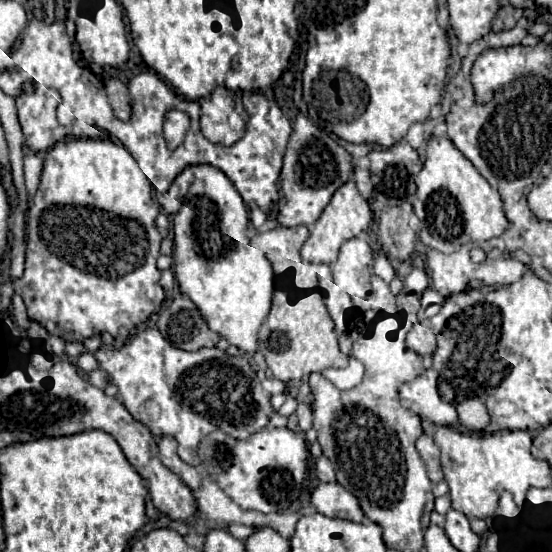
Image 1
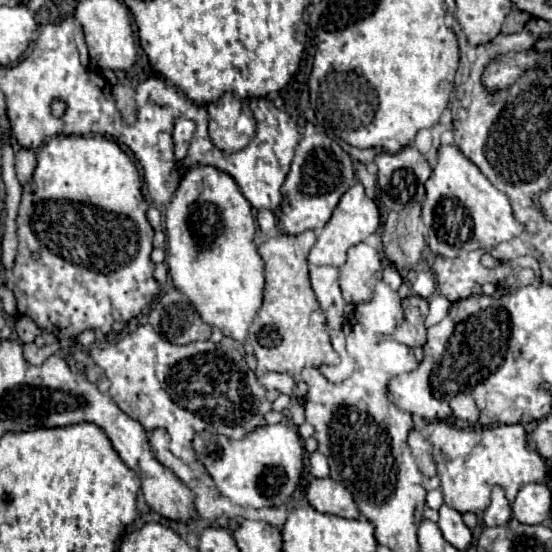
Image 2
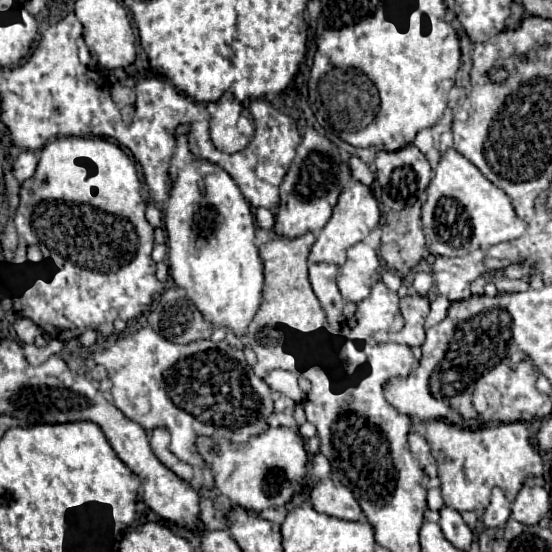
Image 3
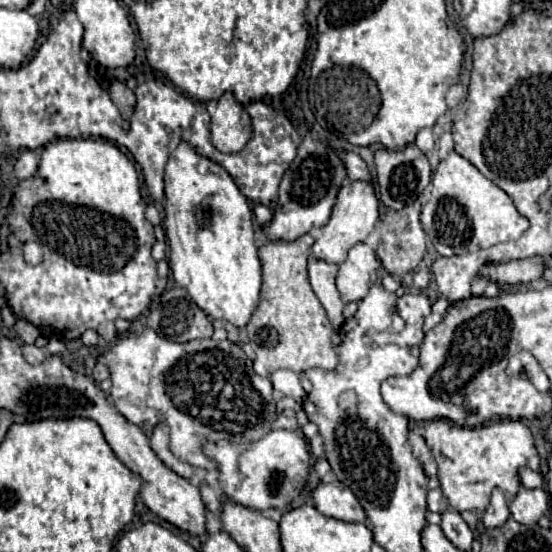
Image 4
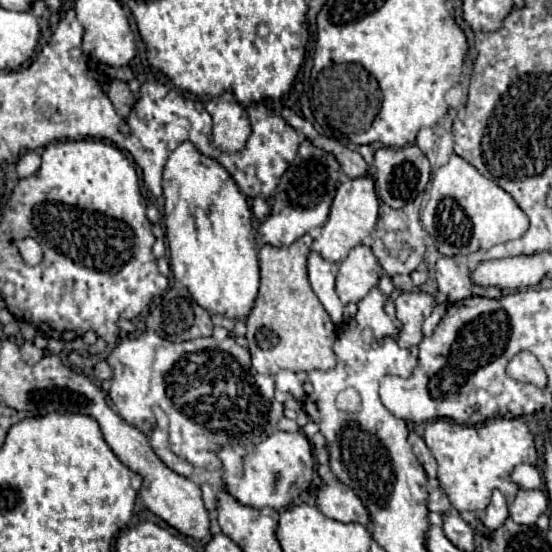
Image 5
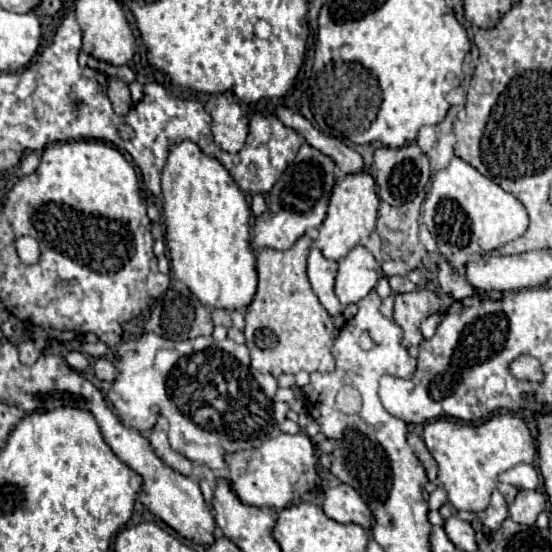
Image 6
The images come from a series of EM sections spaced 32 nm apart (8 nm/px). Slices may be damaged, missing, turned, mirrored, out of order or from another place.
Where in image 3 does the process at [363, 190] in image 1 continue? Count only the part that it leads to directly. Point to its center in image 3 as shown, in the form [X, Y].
[360, 170]

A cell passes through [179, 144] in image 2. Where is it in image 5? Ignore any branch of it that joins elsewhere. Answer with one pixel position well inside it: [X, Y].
[209, 223]

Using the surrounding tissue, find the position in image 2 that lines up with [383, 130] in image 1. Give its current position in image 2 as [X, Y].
[391, 135]

